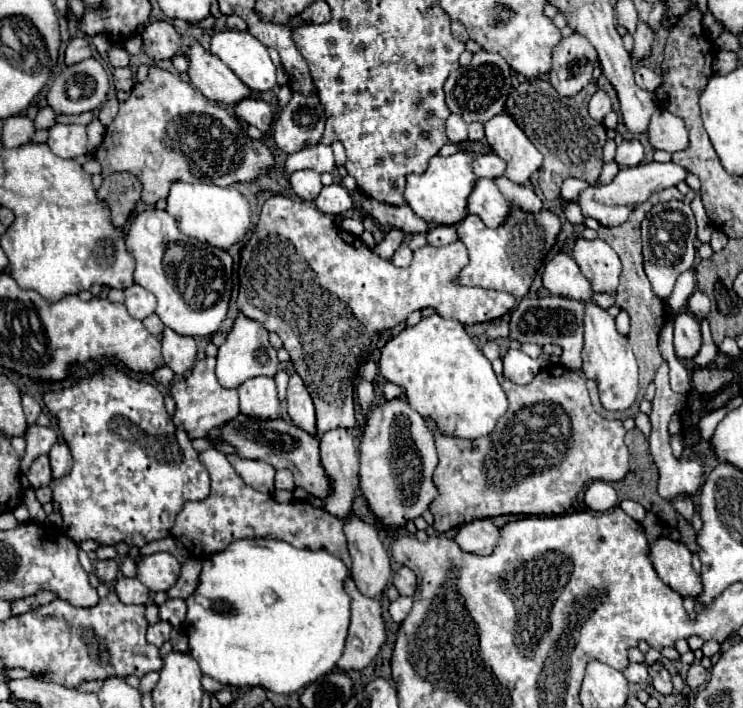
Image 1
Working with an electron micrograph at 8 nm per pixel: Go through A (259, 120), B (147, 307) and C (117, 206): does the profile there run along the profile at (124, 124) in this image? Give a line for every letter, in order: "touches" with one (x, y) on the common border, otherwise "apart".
A: touches (238, 118)
B: apart
C: touches (131, 174)

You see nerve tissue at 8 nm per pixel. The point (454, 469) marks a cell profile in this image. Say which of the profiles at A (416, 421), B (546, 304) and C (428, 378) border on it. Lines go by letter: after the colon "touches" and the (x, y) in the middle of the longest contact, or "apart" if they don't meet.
A: touches (437, 463)
B: touches (573, 368)
C: touches (481, 435)

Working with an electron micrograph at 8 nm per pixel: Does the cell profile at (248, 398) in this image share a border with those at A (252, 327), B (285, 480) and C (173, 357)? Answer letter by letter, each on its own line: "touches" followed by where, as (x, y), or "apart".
A: touches (253, 378)
B: apart
C: apart

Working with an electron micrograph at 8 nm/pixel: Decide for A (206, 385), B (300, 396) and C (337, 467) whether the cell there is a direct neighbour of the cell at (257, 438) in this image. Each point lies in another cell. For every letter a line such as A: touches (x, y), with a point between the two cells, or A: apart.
A: touches (222, 428)
B: touches (299, 427)
C: touches (324, 470)

